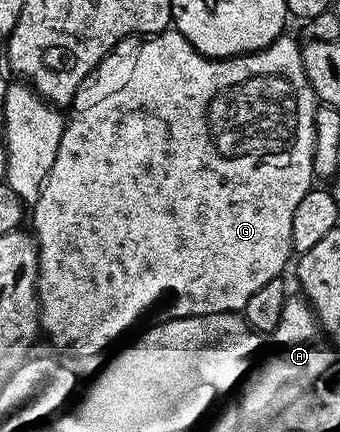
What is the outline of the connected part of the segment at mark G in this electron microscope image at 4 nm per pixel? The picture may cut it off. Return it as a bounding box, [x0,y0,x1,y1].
[31,29,319,355]

